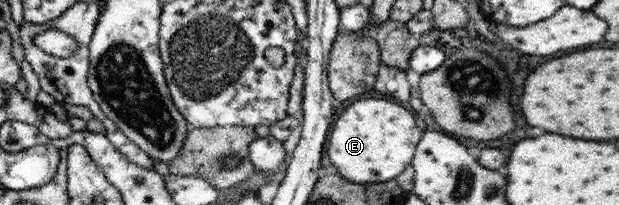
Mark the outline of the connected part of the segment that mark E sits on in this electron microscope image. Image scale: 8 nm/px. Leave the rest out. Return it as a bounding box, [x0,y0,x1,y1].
[327,98,422,184]

